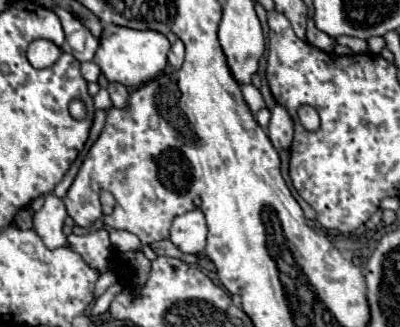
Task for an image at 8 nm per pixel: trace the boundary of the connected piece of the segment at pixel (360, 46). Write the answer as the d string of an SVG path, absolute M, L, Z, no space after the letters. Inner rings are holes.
M338 37L336 43L350 47L354 53L368 53L368 43L366 43L364 39L356 39L356 37Z

